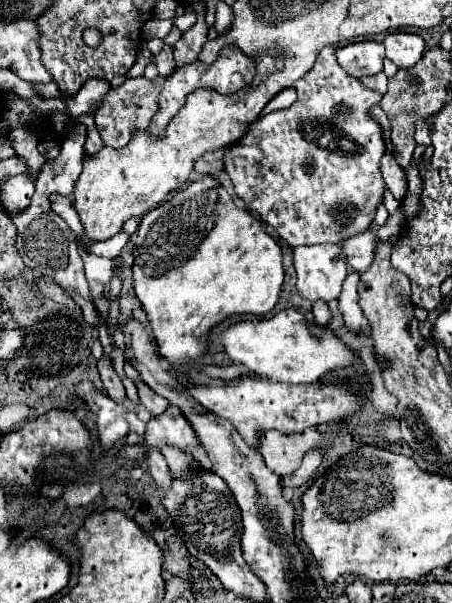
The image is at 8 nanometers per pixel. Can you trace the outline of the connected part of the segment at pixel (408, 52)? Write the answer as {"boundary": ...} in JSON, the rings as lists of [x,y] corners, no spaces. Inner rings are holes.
{"boundary":[[[408,32],[386,34],[384,46],[386,46],[386,58],[390,58],[398,68],[412,68],[424,56],[426,50],[424,38]]]}

